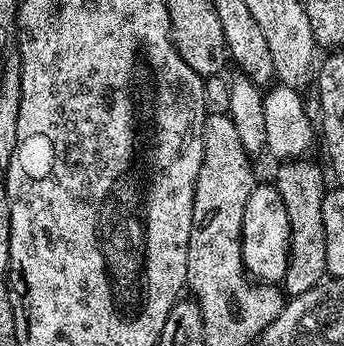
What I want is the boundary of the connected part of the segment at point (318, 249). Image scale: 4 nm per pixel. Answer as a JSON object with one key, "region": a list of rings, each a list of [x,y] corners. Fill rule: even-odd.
{"region":[[[299,157],[282,161],[278,166],[276,186],[284,201],[284,209],[288,209],[288,225],[290,226],[290,264],[286,270],[284,291],[287,296],[302,295],[327,278],[326,258],[328,257],[328,241],[324,233],[324,197],[328,190],[327,172],[309,163],[309,158]]]}

